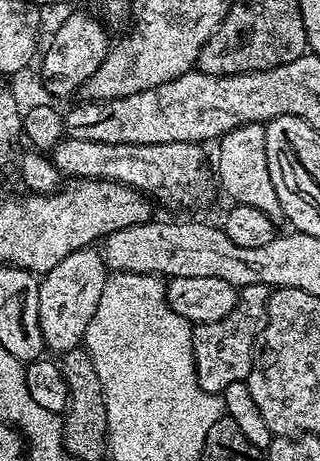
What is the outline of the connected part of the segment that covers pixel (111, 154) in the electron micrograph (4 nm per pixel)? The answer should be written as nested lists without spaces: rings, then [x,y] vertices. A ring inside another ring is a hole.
[[[63,137],[54,146],[52,162],[56,170],[66,177],[112,179],[155,200],[163,199],[170,207],[198,207],[209,201],[214,187],[216,191],[211,164],[210,167],[206,164],[206,155],[202,151],[205,150],[197,143],[112,145]]]

